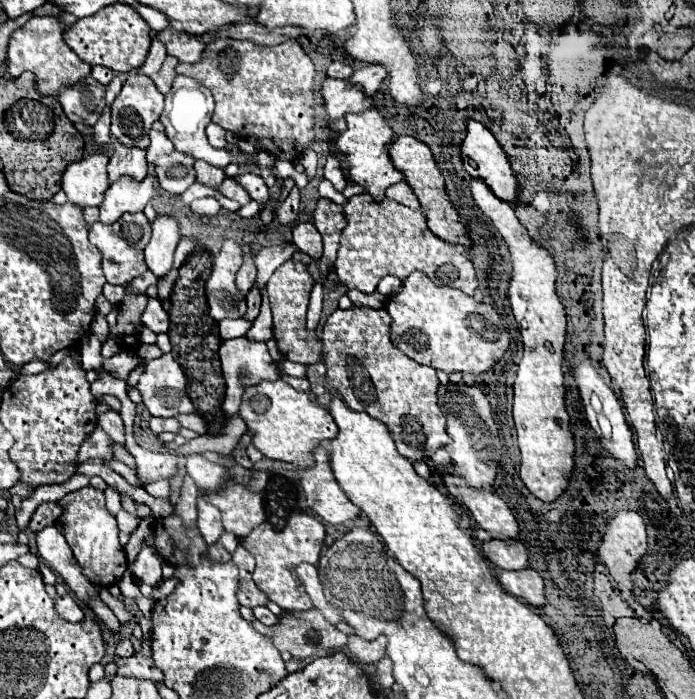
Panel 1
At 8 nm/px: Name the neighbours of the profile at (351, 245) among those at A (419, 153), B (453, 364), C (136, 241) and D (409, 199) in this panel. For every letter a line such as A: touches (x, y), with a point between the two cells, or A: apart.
A: touches (436, 234)
B: touches (440, 284)
C: apart
D: touches (402, 203)

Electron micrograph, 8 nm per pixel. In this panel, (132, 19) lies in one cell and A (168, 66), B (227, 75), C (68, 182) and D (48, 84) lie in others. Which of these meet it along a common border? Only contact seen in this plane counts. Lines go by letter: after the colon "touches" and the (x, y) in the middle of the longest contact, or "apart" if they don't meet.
A: apart
B: apart
C: apart
D: touches (73, 50)

